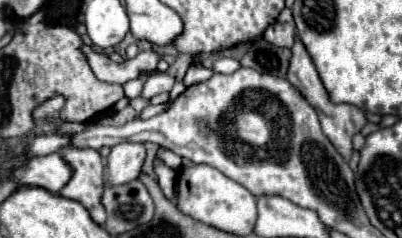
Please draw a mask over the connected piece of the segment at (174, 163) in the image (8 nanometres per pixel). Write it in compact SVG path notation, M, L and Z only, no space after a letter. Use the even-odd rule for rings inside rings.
M158 149L158 157L160 157L170 169L174 169L174 171L178 171L178 169L182 167L182 157L178 157L176 153L172 153L172 151L168 151L168 149Z

